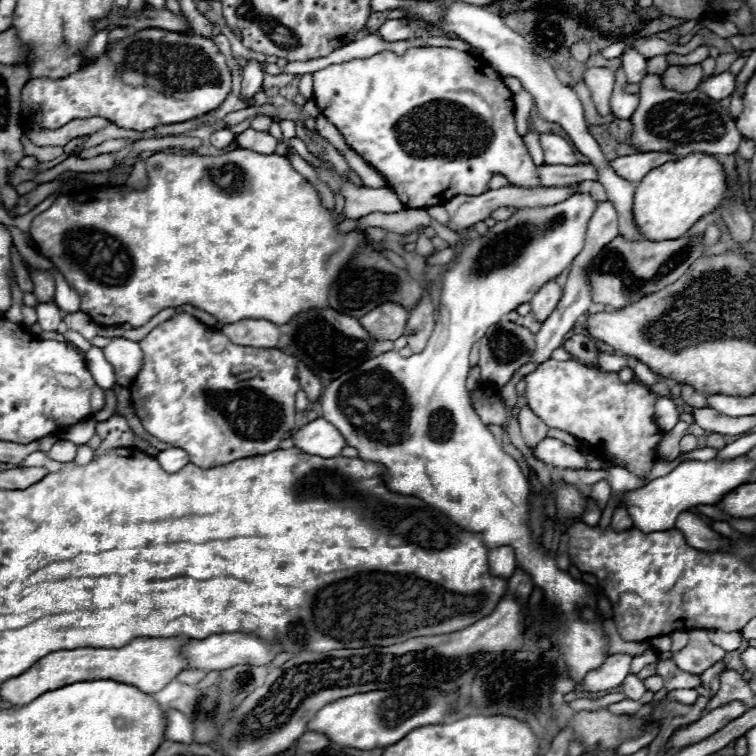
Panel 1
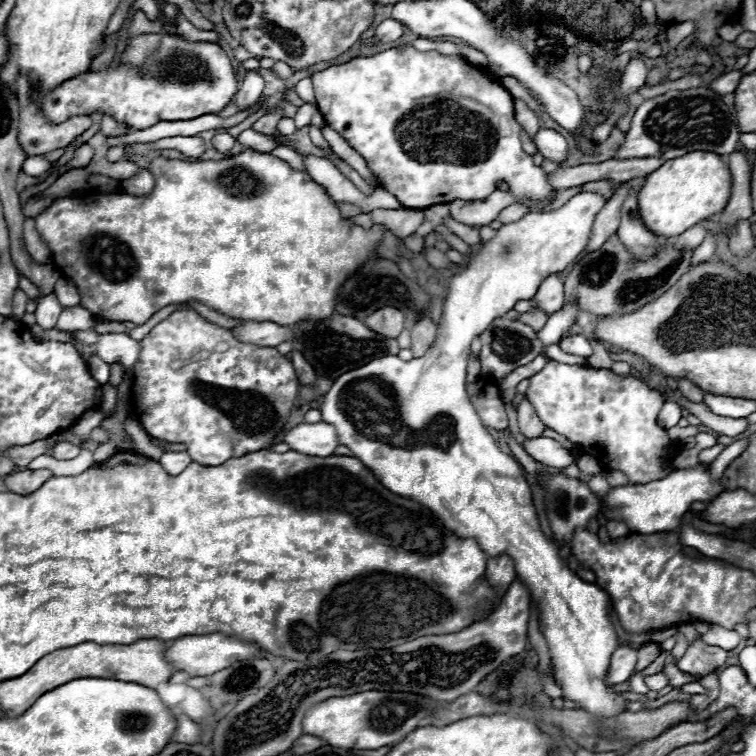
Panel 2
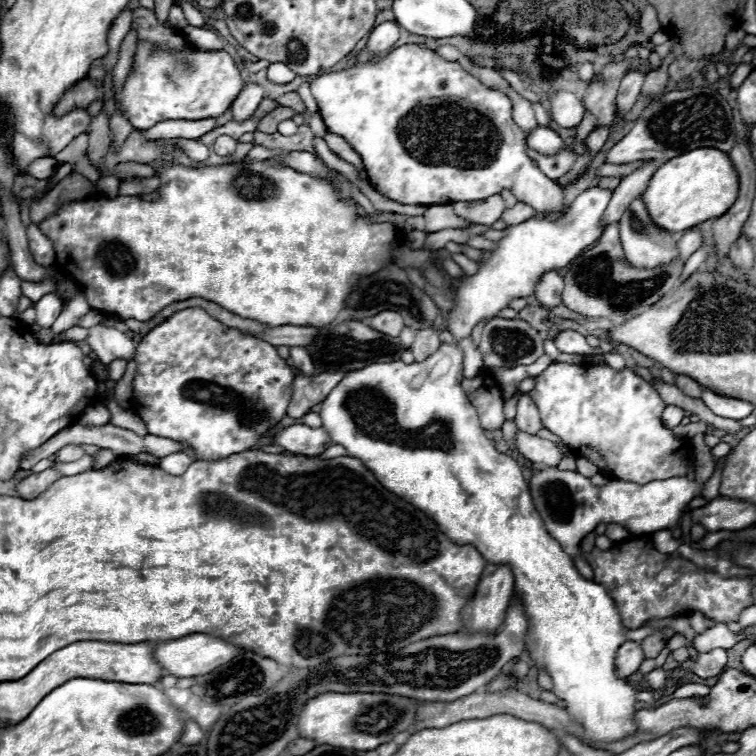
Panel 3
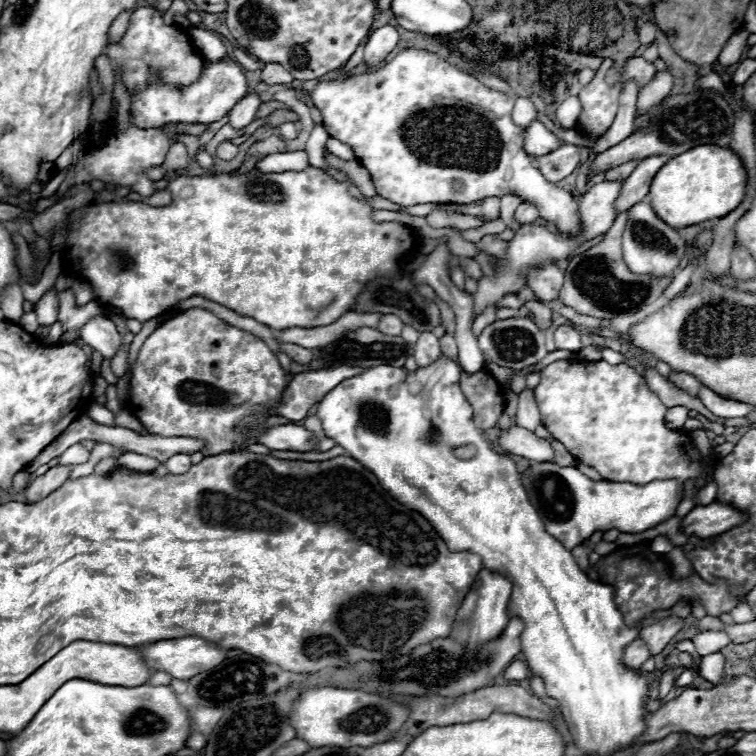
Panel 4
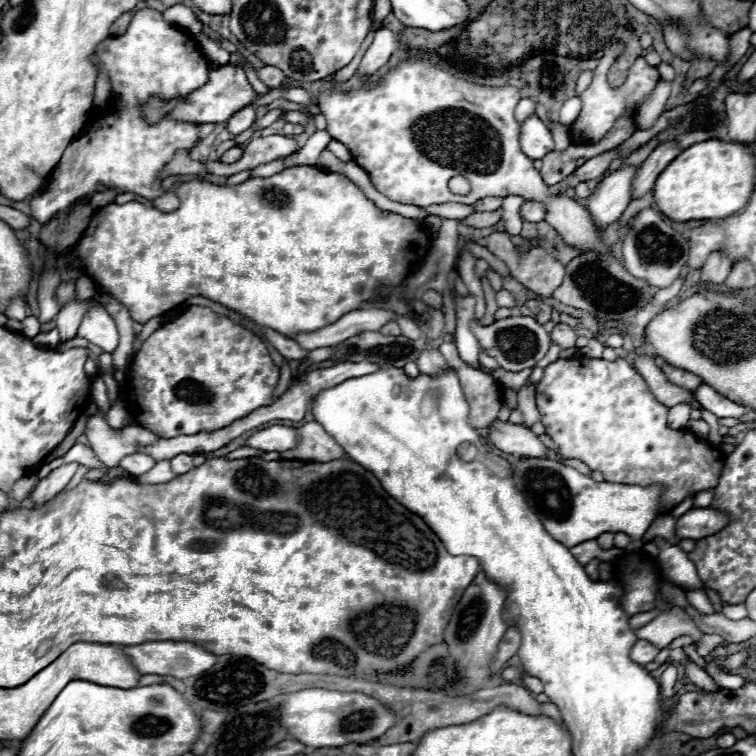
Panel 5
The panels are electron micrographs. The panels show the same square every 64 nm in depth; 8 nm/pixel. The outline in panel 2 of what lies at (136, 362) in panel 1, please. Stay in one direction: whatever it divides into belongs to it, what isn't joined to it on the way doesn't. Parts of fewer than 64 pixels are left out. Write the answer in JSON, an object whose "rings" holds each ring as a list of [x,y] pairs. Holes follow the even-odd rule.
{"rings":[[[108,332],[108,334],[98,334],[98,342],[92,344],[92,352],[108,364],[120,362],[124,370],[128,370],[136,364],[136,358],[140,354],[140,344],[132,340],[128,334]]]}

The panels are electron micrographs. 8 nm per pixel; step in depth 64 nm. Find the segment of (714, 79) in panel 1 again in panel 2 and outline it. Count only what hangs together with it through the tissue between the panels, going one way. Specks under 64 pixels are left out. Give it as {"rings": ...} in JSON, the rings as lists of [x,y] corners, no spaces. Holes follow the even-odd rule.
{"rings":[[[734,70],[734,72],[722,74],[720,78],[716,78],[710,88],[712,88],[716,94],[724,96],[724,94],[730,94],[730,92],[736,90],[736,86],[740,84],[740,78],[742,78],[742,70]]]}

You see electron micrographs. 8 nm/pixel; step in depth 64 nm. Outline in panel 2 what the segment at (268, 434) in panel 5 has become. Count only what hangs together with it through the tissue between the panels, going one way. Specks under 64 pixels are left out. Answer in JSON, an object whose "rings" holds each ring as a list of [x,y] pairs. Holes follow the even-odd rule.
{"rings":[[[326,422],[298,424],[284,434],[282,442],[286,442],[294,452],[306,456],[320,456],[320,458],[332,456],[334,448],[338,446],[336,430]]]}

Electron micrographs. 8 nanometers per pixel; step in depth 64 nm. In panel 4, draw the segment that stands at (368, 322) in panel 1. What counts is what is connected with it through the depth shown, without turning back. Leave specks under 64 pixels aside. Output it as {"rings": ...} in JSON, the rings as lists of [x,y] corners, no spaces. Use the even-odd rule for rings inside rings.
{"rings":[[[386,314],[382,320],[380,320],[380,326],[378,330],[388,334],[388,336],[400,336],[400,330],[402,330],[402,320],[396,318],[396,314]]]}

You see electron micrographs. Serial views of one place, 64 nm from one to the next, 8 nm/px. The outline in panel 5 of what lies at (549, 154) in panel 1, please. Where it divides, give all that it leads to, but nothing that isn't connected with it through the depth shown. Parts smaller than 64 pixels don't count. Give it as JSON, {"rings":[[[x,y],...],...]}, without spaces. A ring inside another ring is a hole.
{"rings":[[[532,114],[530,118],[526,118],[522,122],[522,128],[520,128],[520,146],[522,146],[522,152],[528,158],[532,158],[532,160],[540,160],[548,152],[554,150],[552,134],[550,134],[546,124],[536,114]]]}

